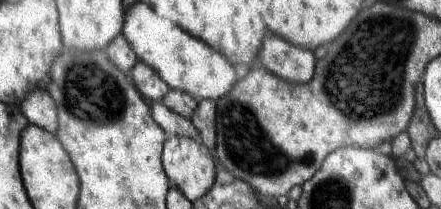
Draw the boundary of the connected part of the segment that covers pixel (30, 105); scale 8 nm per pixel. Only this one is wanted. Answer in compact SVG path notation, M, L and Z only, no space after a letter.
M33 91L21 104L22 112L28 119L39 128L54 134L58 129L58 112L55 101L49 91Z

